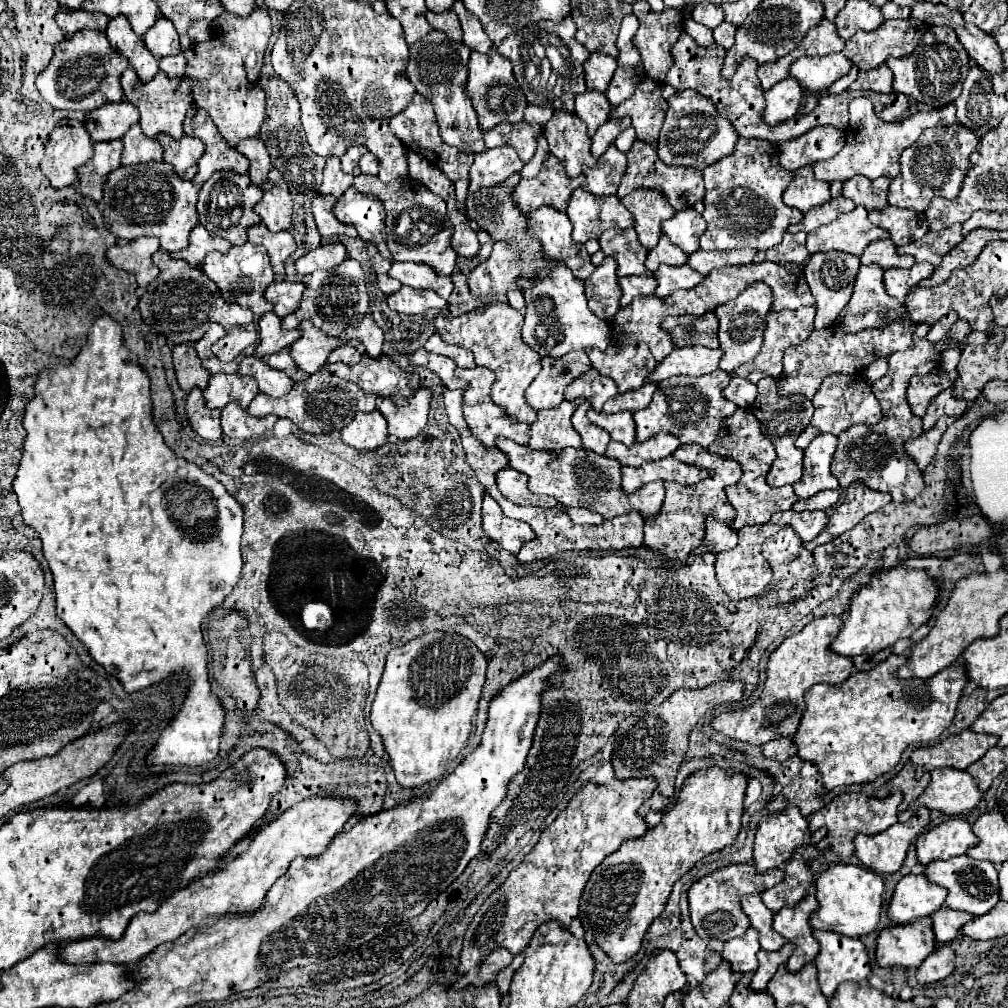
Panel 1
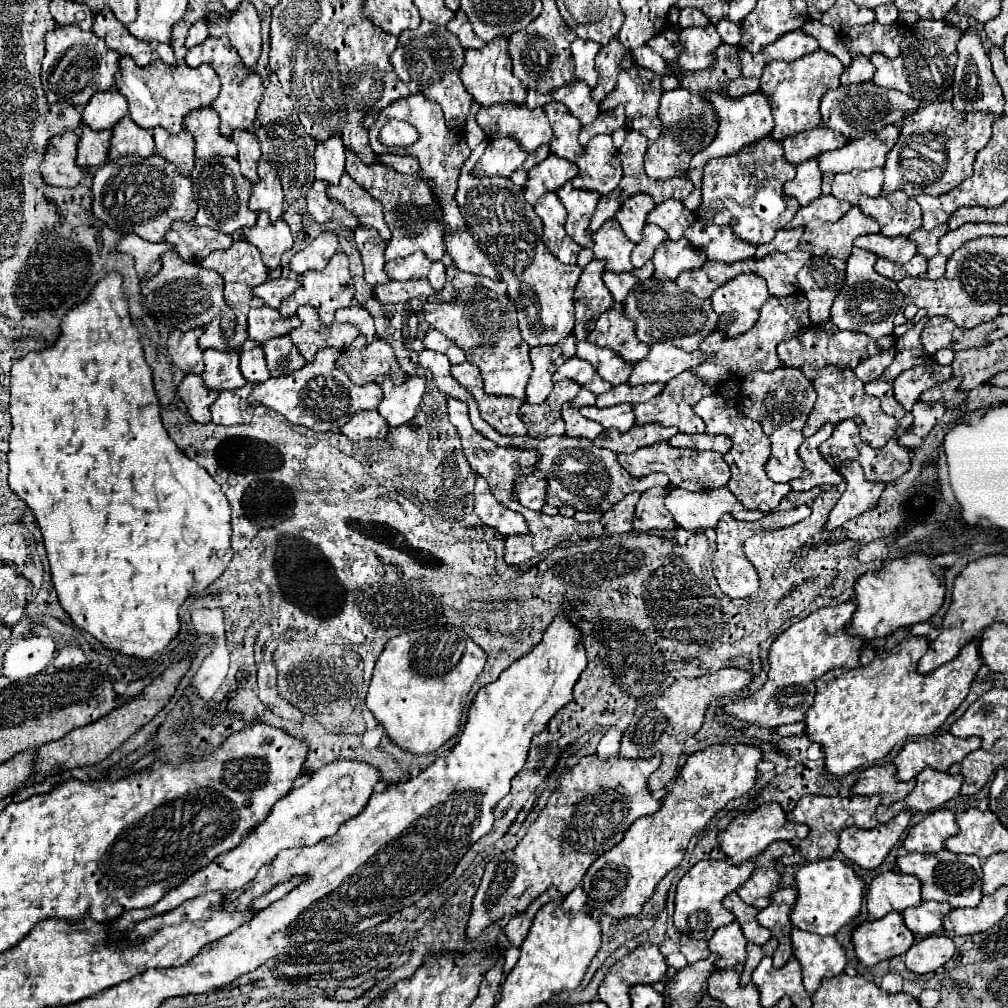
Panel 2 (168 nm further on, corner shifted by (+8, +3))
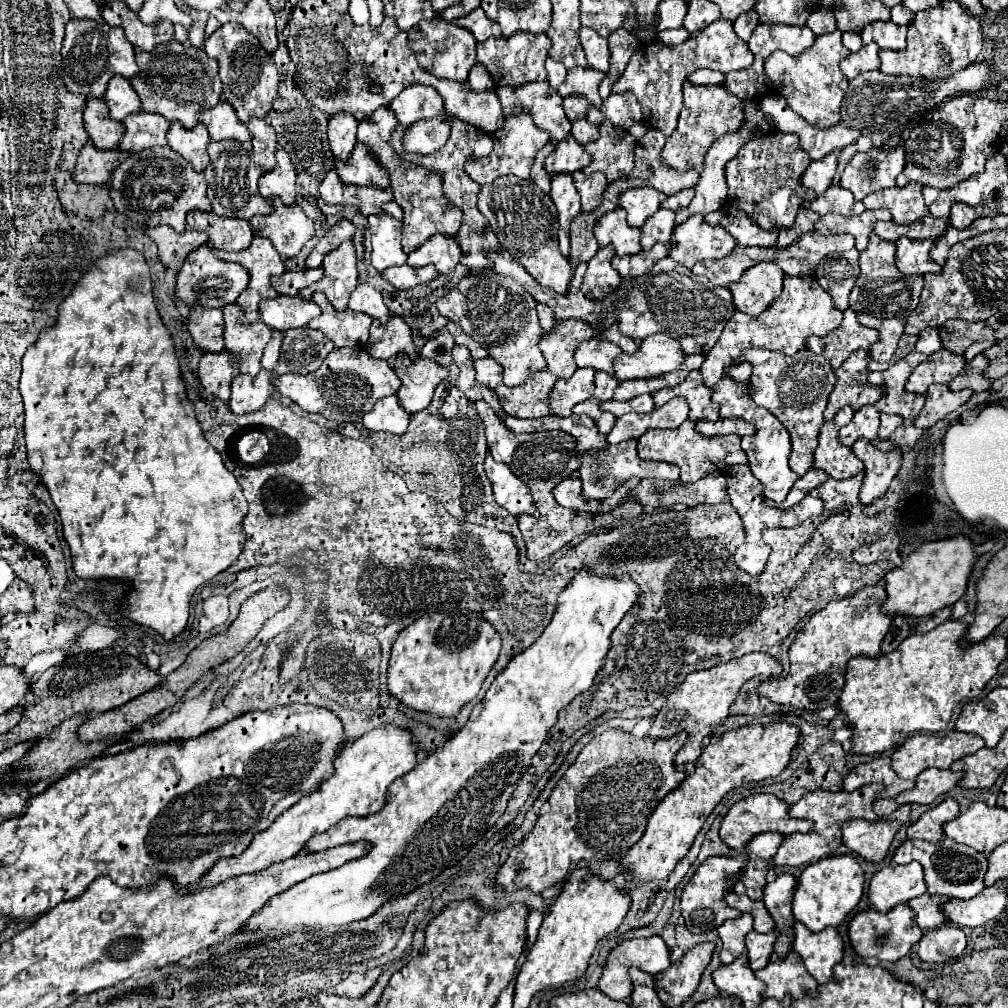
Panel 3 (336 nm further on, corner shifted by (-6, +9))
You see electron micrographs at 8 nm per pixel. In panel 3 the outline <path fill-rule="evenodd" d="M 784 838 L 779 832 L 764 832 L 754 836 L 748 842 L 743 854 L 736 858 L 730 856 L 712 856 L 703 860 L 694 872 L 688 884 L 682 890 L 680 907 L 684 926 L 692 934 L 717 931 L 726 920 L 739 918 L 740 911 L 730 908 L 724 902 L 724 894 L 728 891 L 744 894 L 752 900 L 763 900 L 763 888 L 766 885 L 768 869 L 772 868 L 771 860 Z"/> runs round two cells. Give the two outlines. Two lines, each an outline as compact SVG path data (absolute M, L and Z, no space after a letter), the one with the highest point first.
M764 832L754 836L748 842L743 855L747 856L747 864L736 875L731 875L735 881L731 892L744 894L752 900L763 900L763 888L766 885L768 869L772 868L771 860L784 838L779 832Z
M741 854L736 858L730 856L712 856L703 860L694 872L688 884L682 890L680 907L684 926L692 934L702 934L717 931L720 924L726 920L739 918L740 911L730 908L724 902L724 894L731 891L731 885L735 882L731 875L739 874L747 864L747 856Z

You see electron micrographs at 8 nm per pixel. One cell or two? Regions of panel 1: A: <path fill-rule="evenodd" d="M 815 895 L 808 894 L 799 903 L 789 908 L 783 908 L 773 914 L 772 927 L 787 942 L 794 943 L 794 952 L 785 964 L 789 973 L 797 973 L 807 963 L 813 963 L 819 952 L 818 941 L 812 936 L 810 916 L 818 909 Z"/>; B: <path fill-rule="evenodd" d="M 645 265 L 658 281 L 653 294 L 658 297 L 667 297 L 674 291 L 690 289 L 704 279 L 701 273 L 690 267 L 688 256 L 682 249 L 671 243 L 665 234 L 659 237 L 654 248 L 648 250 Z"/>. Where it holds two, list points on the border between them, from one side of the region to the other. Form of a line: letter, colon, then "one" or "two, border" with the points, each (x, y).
A: one
B: two, border (687, 262), (677, 265), (662, 263), (653, 273)

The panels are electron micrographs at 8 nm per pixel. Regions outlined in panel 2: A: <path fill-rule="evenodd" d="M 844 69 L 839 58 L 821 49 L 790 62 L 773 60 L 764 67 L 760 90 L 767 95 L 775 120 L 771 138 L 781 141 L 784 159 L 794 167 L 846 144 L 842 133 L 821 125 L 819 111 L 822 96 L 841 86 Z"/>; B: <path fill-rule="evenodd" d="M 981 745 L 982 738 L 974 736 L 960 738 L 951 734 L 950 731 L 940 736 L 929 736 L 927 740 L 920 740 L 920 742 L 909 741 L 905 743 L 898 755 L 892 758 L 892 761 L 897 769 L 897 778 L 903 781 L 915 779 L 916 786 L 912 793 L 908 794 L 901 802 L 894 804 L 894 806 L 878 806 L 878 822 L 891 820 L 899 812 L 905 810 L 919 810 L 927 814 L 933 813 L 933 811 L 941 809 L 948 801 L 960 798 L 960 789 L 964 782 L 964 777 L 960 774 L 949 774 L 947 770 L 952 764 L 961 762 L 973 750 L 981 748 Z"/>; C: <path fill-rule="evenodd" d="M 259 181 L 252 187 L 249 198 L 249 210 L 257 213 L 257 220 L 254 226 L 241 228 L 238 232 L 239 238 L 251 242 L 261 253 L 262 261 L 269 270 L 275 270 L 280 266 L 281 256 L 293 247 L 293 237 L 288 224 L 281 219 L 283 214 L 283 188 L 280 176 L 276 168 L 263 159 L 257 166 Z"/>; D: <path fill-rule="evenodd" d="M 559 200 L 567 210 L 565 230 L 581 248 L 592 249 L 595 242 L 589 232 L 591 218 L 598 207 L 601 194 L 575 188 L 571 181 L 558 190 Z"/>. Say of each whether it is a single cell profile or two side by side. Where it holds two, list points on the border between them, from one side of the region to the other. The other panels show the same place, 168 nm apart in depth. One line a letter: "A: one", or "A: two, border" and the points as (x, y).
A: two, border (820, 125), (818, 124), (812, 129), (783, 137), (780, 140)
B: two, border (946, 771), (928, 766), (915, 778)
C: two, border (257, 213), (264, 211), (272, 221), (280, 219)
D: one

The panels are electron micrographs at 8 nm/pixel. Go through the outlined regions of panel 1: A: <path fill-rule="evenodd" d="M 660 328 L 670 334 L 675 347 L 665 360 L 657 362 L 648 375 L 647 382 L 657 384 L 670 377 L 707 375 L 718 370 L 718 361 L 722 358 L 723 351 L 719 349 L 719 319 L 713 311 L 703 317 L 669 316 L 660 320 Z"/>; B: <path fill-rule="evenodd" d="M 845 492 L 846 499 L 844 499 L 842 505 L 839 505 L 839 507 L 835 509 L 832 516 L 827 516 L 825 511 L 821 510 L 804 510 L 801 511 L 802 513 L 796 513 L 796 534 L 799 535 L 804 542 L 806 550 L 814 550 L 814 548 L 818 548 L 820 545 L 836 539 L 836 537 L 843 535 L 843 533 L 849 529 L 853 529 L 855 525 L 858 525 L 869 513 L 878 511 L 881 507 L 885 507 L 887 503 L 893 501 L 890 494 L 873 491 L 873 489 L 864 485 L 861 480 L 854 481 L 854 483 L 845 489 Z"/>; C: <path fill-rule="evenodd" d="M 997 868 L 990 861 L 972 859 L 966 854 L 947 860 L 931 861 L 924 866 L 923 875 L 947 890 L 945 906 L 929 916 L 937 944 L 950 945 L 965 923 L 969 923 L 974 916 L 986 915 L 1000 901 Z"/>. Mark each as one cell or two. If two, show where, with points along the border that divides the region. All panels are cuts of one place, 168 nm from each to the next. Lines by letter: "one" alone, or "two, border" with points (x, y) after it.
A: two, border (675, 346), (697, 344), (708, 348), (718, 348)
B: two, border (829, 516), (825, 527), (811, 540), (804, 542)
C: two, border (944, 906), (964, 910), (973, 916)

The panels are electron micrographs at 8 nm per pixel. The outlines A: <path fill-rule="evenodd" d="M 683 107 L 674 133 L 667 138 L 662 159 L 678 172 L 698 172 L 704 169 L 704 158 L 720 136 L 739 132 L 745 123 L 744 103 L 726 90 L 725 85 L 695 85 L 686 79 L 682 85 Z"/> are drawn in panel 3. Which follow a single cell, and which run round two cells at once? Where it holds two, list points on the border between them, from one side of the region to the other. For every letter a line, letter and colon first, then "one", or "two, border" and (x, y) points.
A: one

